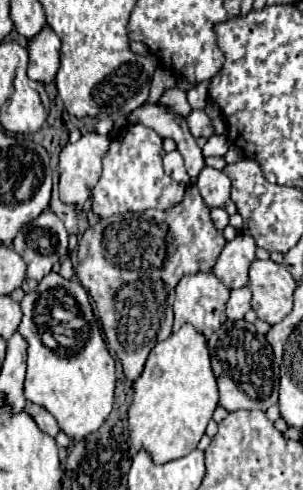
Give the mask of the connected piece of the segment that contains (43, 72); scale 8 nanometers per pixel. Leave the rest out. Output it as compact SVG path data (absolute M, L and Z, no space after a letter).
M45 25L43 31L39 31L39 35L27 41L27 51L29 51L27 75L33 81L51 83L55 79L59 69L59 47L61 47L59 37L49 25Z

